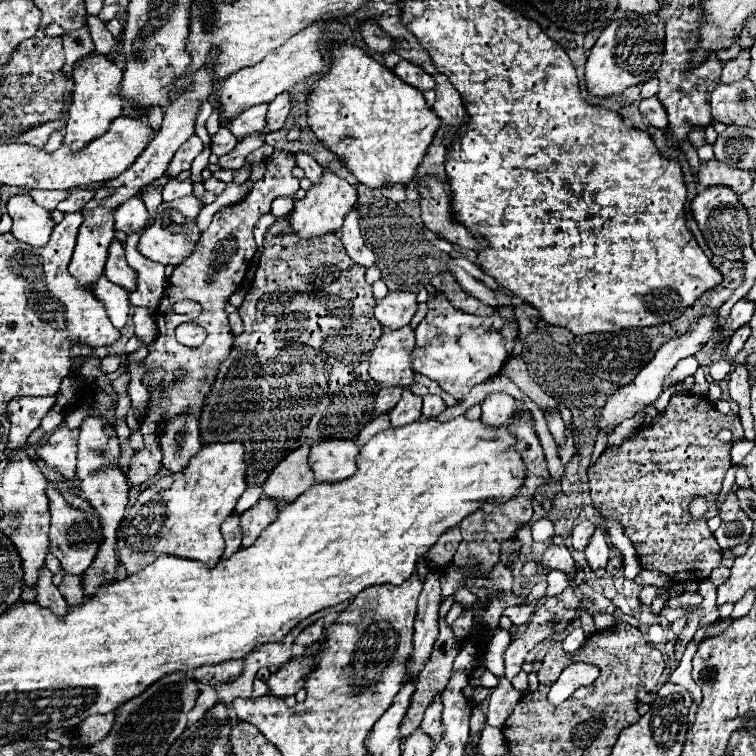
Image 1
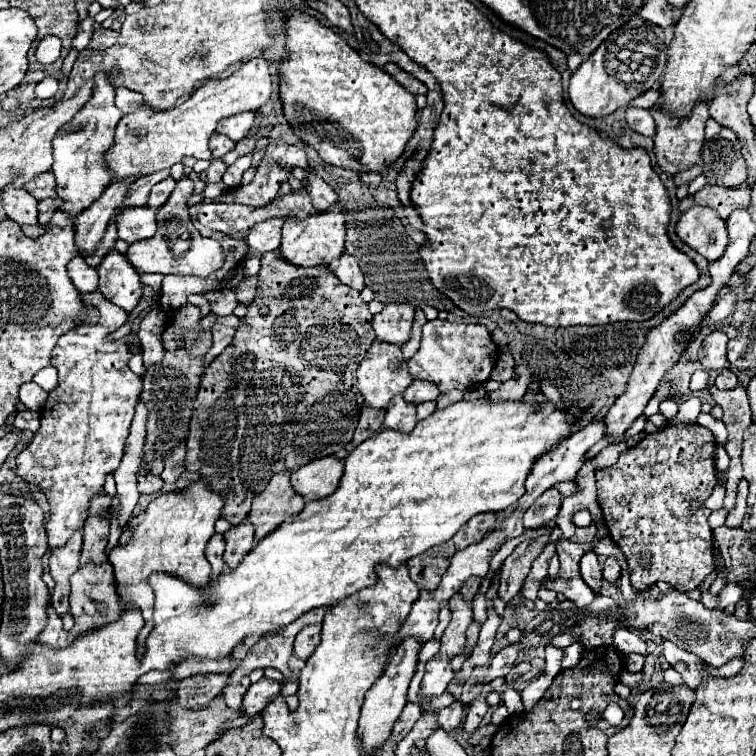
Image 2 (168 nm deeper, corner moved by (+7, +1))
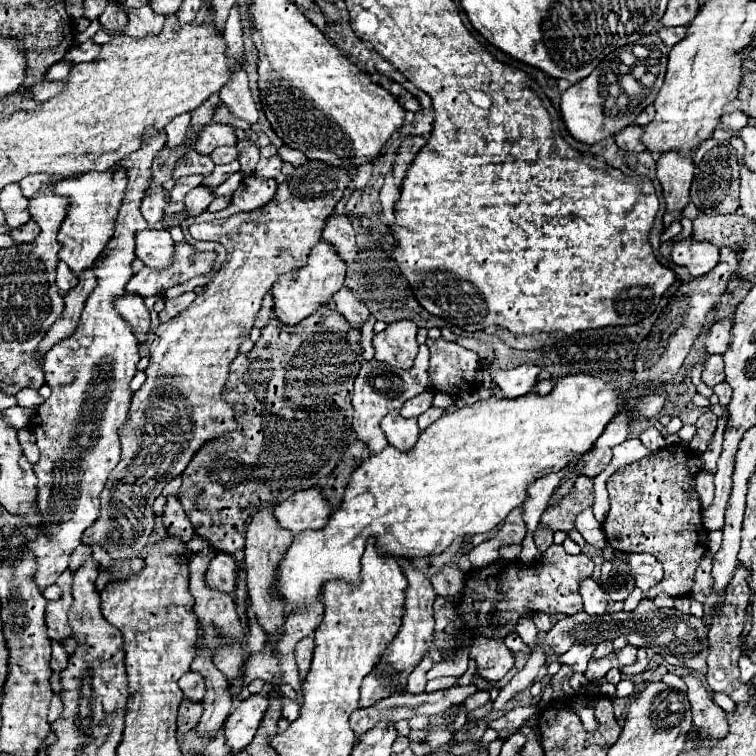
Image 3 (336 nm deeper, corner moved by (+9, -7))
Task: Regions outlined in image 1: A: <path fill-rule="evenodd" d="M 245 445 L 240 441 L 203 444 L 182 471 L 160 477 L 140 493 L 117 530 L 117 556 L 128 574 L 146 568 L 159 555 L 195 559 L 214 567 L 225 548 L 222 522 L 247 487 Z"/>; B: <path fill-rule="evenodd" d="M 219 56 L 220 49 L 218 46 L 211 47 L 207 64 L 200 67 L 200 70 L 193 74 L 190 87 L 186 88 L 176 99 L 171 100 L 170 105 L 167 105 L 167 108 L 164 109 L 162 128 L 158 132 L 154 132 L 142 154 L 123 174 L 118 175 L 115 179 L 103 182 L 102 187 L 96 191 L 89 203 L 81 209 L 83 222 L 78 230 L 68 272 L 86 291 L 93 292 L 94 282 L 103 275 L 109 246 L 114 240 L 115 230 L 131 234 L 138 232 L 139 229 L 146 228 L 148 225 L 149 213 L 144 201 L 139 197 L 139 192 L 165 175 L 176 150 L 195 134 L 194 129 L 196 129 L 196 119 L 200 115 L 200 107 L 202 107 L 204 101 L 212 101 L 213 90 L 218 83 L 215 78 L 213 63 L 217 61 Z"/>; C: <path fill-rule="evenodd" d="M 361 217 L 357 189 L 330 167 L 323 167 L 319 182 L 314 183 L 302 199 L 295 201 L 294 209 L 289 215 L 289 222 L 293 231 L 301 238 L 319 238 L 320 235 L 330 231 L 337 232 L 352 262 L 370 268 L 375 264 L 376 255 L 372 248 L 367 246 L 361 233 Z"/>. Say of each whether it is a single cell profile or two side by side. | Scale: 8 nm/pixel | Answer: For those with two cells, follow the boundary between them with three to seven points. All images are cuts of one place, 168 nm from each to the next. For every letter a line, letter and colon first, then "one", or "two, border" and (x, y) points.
A: one
B: two, border (138, 196), (134, 195), (124, 200), (112, 212), (115, 229)
C: two, border (357, 203), (343, 217), (338, 233)

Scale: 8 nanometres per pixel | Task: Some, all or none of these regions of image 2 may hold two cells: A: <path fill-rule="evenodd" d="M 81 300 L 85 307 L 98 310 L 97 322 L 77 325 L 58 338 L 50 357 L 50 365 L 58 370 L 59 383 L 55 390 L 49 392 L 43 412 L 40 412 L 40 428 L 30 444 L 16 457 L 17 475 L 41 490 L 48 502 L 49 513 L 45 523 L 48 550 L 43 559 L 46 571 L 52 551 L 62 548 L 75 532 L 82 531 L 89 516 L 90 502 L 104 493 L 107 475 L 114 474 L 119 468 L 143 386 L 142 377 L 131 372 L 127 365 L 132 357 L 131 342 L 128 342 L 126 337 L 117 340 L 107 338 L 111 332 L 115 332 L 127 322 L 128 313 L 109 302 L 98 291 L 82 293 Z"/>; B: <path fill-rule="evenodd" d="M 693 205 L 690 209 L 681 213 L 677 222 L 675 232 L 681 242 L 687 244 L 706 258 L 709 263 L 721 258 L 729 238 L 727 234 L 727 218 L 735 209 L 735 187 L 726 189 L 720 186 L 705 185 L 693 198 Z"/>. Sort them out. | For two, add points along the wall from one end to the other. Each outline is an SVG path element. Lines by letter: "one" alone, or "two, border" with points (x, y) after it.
A: one
B: two, border (695, 205), (707, 205), (714, 209), (722, 219), (726, 220)

